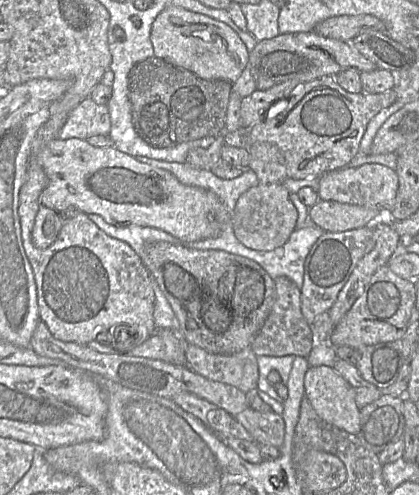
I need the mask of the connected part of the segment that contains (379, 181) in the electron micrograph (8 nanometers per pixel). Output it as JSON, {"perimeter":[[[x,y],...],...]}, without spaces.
{"perimeter":[[[366,163],[358,167],[343,167],[321,175],[317,193],[319,200],[364,206],[387,215],[395,203],[398,184],[398,176],[393,168],[380,163]]]}

